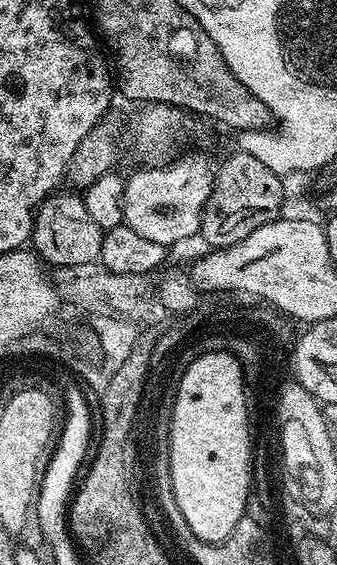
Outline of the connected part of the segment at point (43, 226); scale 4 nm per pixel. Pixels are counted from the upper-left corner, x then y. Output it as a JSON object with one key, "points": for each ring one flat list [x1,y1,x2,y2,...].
{"points":[[60,193,49,194,39,210,36,211,36,223,30,239,31,249,35,250,41,263,52,268,90,264,97,261,102,252,105,230,94,220,94,216,86,208,83,197,79,193]]}

